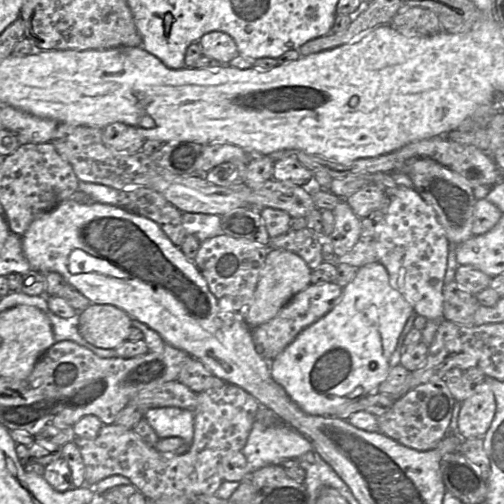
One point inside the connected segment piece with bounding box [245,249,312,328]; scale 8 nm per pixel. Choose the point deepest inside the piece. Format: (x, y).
(284, 274)

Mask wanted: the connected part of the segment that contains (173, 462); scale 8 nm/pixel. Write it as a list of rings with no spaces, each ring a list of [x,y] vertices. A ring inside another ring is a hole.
[[[214,375],[210,376],[210,388],[197,393],[197,405],[194,414],[194,435],[189,449],[181,455],[166,455],[144,442],[133,429],[117,424],[104,424],[93,439],[75,438],[85,466],[85,485],[92,485],[112,475],[121,475],[130,481],[147,499],[180,500],[191,503],[196,494],[214,495],[222,483],[222,460],[228,454],[241,451],[246,445],[259,402],[239,386],[225,382]]]

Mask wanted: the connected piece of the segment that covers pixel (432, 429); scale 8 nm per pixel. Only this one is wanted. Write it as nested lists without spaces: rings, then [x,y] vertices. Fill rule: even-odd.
[[[444,379],[419,384],[396,400],[389,411],[377,416],[379,432],[406,447],[432,450],[449,433],[455,401]]]

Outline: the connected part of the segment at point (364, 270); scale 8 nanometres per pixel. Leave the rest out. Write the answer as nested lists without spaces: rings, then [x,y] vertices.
[[[374,262],[360,267],[355,278],[343,288],[337,304],[326,315],[300,332],[270,361],[271,375],[305,413],[335,416],[341,405],[349,405],[368,394],[378,393],[377,387],[389,374],[391,356],[407,320],[413,313],[412,305],[392,287],[388,271],[383,264]]]

